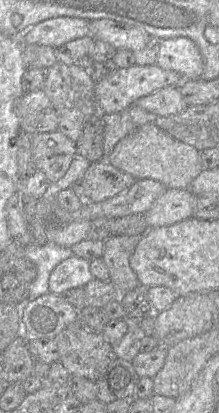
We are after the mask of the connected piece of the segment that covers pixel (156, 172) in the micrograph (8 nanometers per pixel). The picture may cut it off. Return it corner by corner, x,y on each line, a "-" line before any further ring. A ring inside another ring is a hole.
150,123
141,125
122,138
114,146
107,161
117,169
132,175
136,180
153,179
167,189
190,189
193,180
203,170
196,148
173,138

